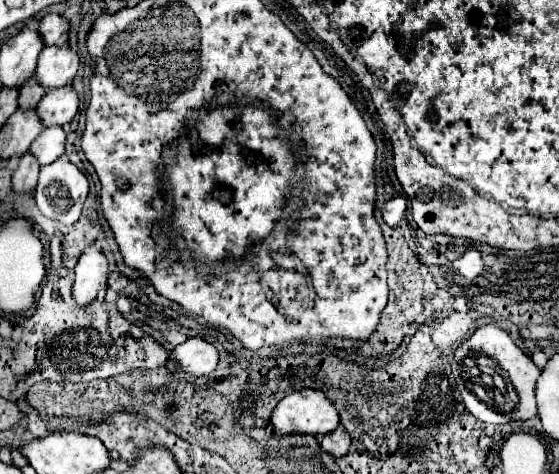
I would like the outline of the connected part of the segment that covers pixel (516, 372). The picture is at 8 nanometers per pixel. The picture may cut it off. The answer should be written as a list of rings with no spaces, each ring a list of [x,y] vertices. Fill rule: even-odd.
[[[496,324],[478,328],[454,352],[452,372],[466,408],[486,424],[526,422],[538,414],[534,388],[540,368]]]

